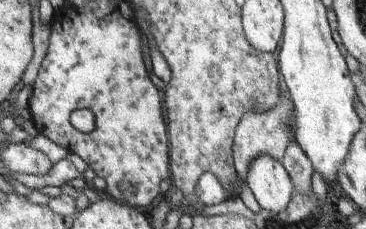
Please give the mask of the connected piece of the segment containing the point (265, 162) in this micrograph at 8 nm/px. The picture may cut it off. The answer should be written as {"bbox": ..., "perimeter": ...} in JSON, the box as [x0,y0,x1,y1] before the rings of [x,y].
{"bbox":[246,155,295,212],"perimeter":[[[263,155],[250,166],[246,180],[258,204],[273,212],[283,212],[295,192],[294,182],[281,160]]]}

